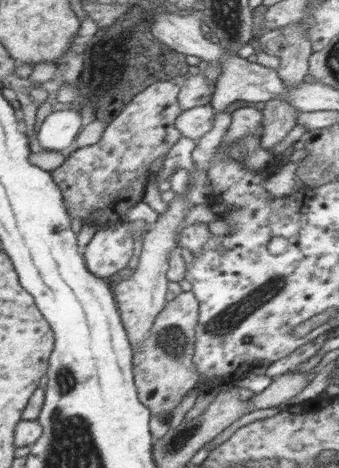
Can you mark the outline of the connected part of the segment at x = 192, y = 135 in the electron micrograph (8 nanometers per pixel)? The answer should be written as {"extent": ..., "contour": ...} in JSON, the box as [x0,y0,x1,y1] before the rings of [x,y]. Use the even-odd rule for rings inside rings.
{"extent":[175,105,214,143],"contour":[[[210,105],[184,110],[175,120],[175,127],[183,137],[196,143],[209,132],[214,124],[214,108]]]}

